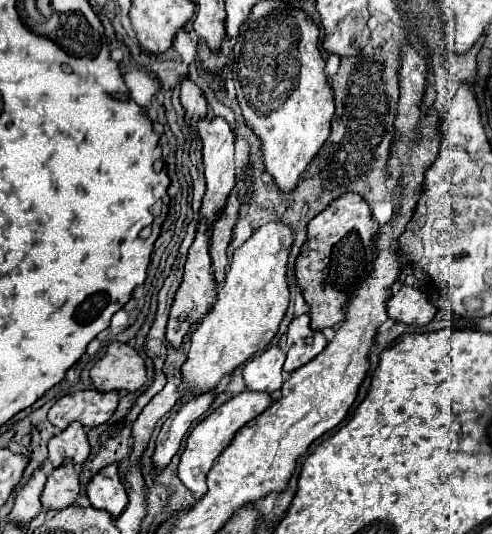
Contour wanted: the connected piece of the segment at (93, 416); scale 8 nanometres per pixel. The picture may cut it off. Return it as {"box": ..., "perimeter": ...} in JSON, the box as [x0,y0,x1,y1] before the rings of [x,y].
{"box":[48,391,118,429],"perimeter":[[[76,391],[64,395],[50,407],[48,421],[58,429],[66,429],[72,421],[80,421],[84,427],[98,427],[114,415],[118,399],[118,391]]]}

